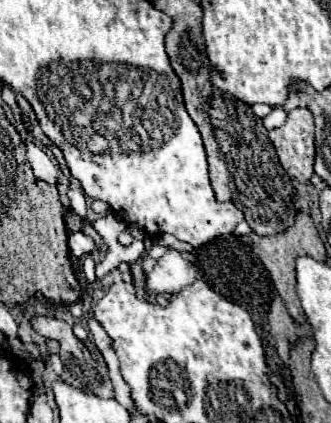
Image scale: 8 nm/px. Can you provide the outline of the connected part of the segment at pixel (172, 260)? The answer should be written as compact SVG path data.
M167 249L165 255L155 263L153 271L147 275L149 295L177 295L181 289L193 285L195 269L193 265L175 249Z

